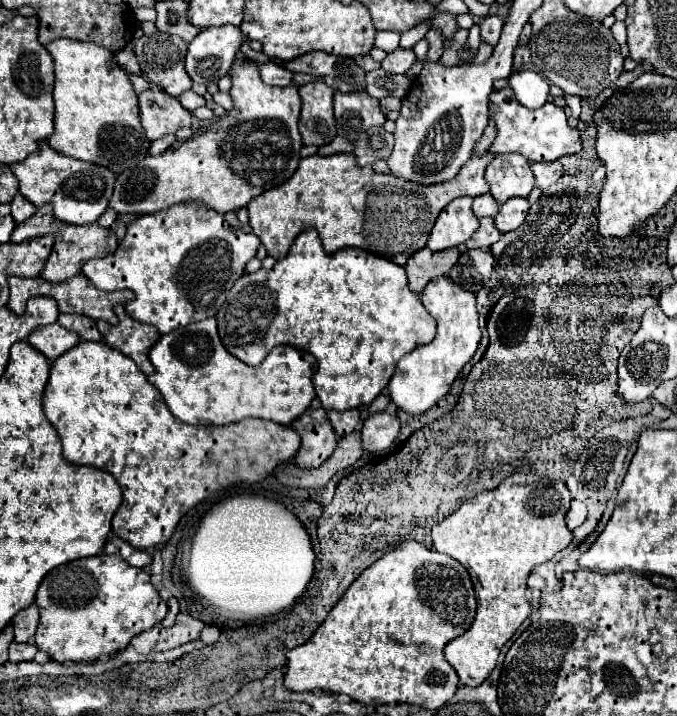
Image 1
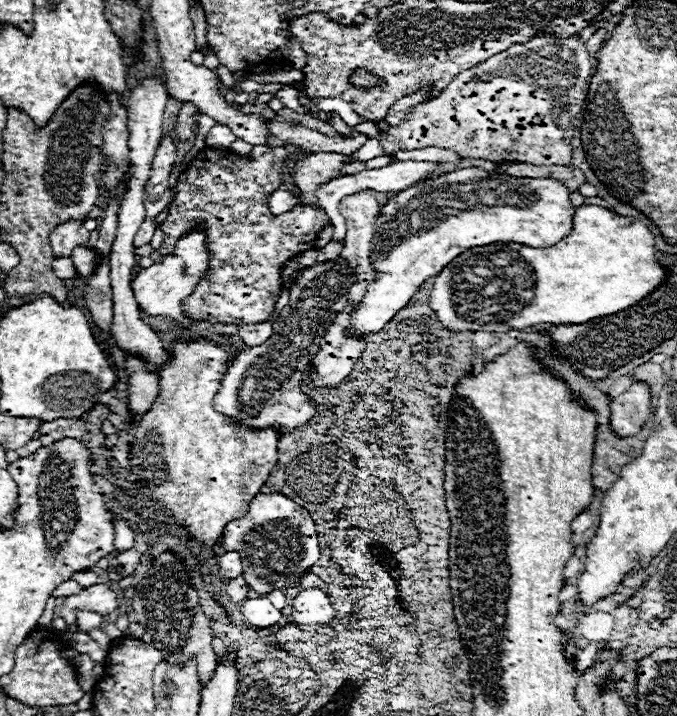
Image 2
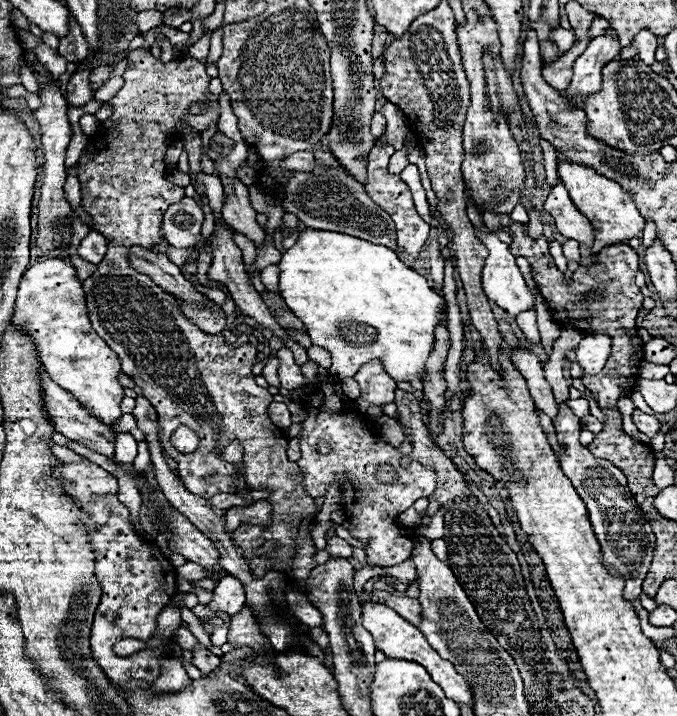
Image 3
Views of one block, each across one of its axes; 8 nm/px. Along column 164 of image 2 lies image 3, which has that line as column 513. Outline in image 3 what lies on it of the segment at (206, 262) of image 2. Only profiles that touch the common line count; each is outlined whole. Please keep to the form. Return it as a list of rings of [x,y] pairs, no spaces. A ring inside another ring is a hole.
[[[476,230],[476,236],[482,240],[482,244],[488,248],[488,258],[484,260],[482,268],[482,286],[490,300],[494,300],[500,308],[504,308],[508,314],[518,316],[524,310],[530,310],[534,306],[534,298],[520,274],[520,268],[516,266],[516,258],[510,254],[508,244],[504,244],[494,232],[482,232]]]

